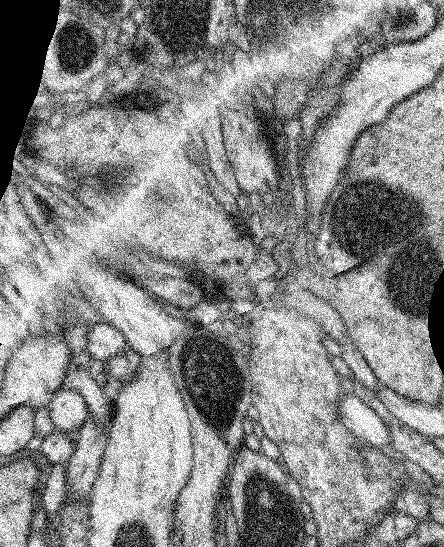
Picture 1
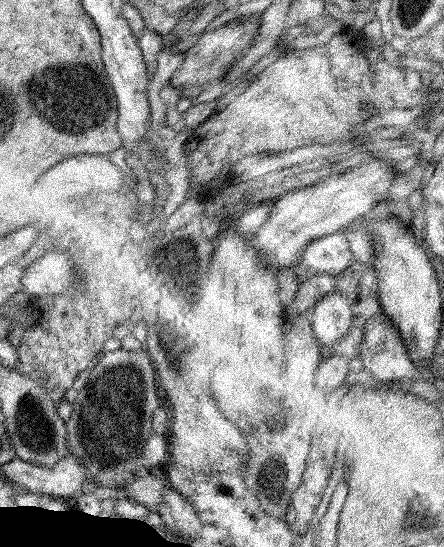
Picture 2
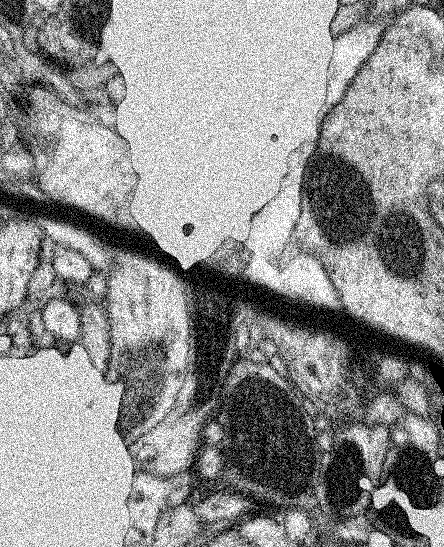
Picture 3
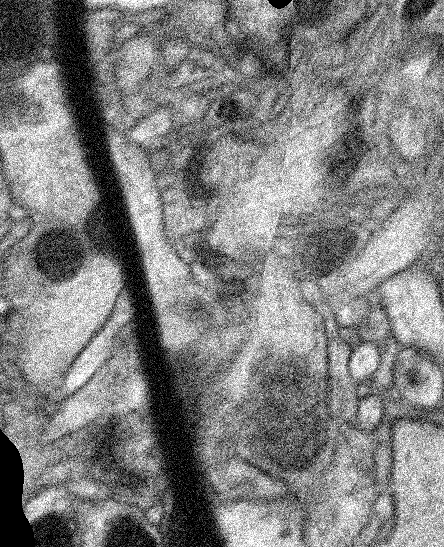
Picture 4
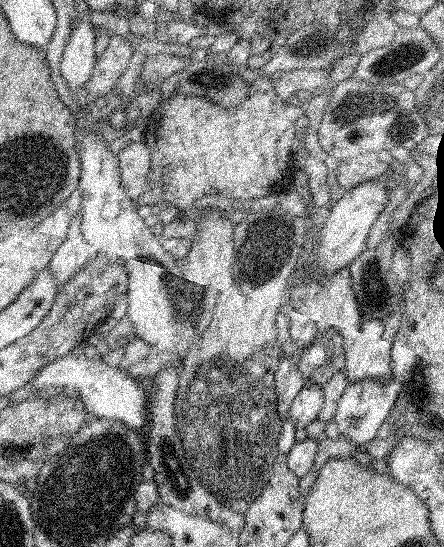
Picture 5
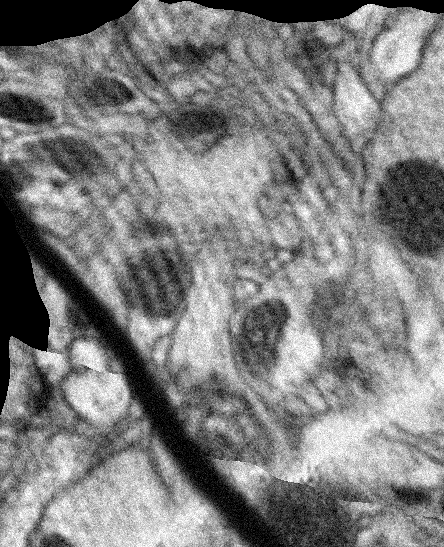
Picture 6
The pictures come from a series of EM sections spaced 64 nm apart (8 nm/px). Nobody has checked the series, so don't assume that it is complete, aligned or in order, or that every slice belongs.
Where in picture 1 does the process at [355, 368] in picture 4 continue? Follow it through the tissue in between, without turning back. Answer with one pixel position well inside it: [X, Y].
[66, 409]

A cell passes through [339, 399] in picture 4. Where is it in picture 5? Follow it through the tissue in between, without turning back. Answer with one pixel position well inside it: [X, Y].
[289, 384]

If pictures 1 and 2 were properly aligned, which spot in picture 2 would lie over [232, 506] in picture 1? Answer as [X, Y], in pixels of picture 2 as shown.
[155, 409]

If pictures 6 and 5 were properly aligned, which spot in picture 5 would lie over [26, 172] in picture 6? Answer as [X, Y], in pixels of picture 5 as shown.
[385, 124]

